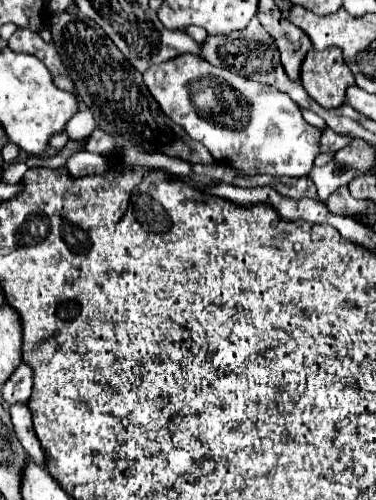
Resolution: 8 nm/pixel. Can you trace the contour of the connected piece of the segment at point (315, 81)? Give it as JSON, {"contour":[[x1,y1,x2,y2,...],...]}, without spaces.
{"contour":[[338,47,324,51,312,49,302,61,300,81,306,93,322,107,340,107,346,101,346,89,354,85,354,75,342,59]]}

